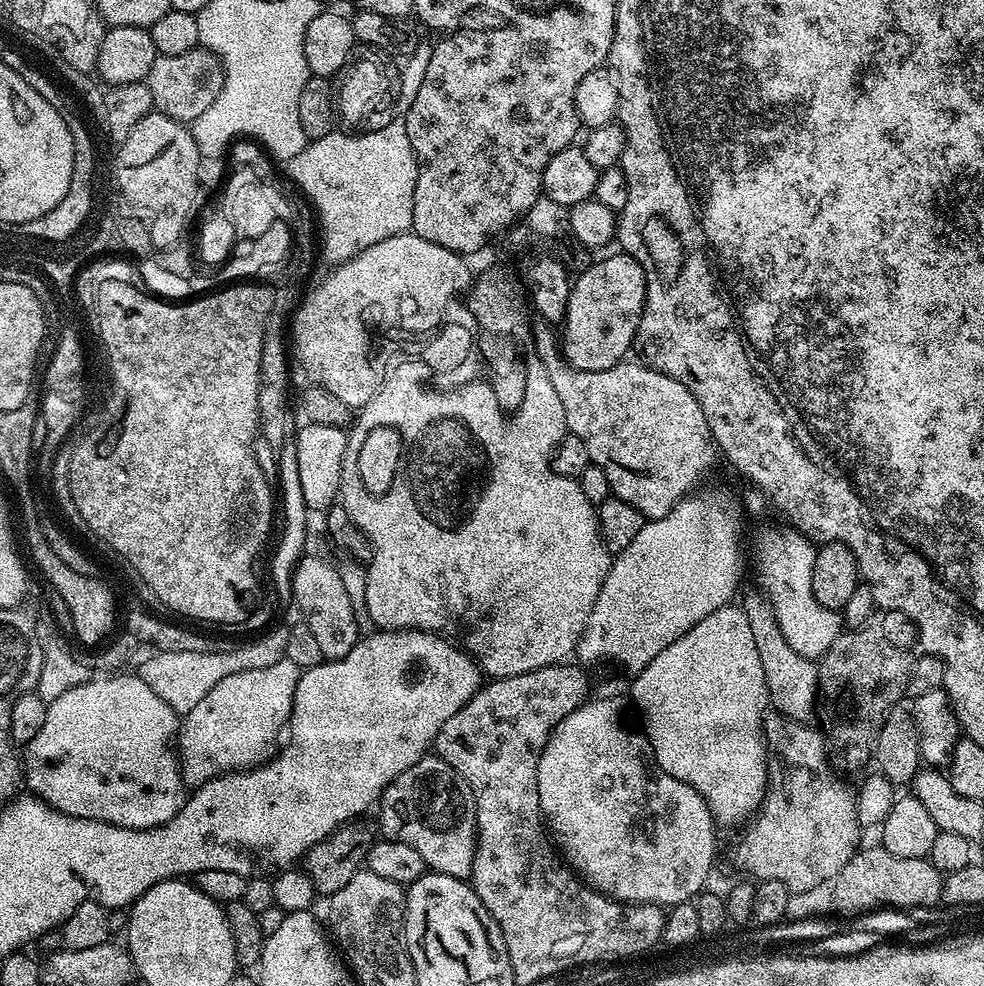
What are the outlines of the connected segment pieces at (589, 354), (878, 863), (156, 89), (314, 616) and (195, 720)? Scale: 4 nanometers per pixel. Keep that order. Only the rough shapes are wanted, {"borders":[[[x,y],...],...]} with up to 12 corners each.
{"borders":[[[632,256],[597,259],[571,285],[564,359],[623,361],[644,314]],[[861,847],[830,881],[838,911],[941,903],[931,859]],[[203,46],[157,55],[152,106],[191,125],[224,88],[220,57]],[[305,554],[292,597],[324,660],[361,639],[341,569]],[[301,671],[214,685],[178,728],[185,785],[269,759]]]}

